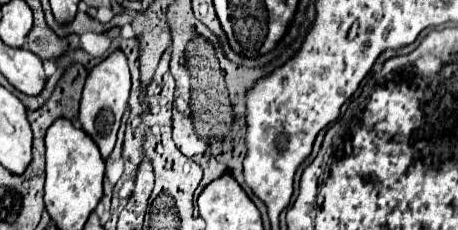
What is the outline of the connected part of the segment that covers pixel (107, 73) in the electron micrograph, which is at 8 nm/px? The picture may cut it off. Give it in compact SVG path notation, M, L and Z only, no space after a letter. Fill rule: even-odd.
M121 50L113 52L109 58L105 58L103 62L99 62L87 76L85 82L85 90L83 90L83 98L81 98L81 112L79 112L79 122L81 122L81 130L87 132L97 148L101 150L103 160L109 158L113 146L115 146L115 130L119 128L119 120L123 116L123 110L127 106L127 98L129 98L129 88L131 88L131 76L129 76L129 66L127 66L127 58L123 56ZM101 114L111 114L109 118L109 128L107 132L101 130L99 132L99 116Z

